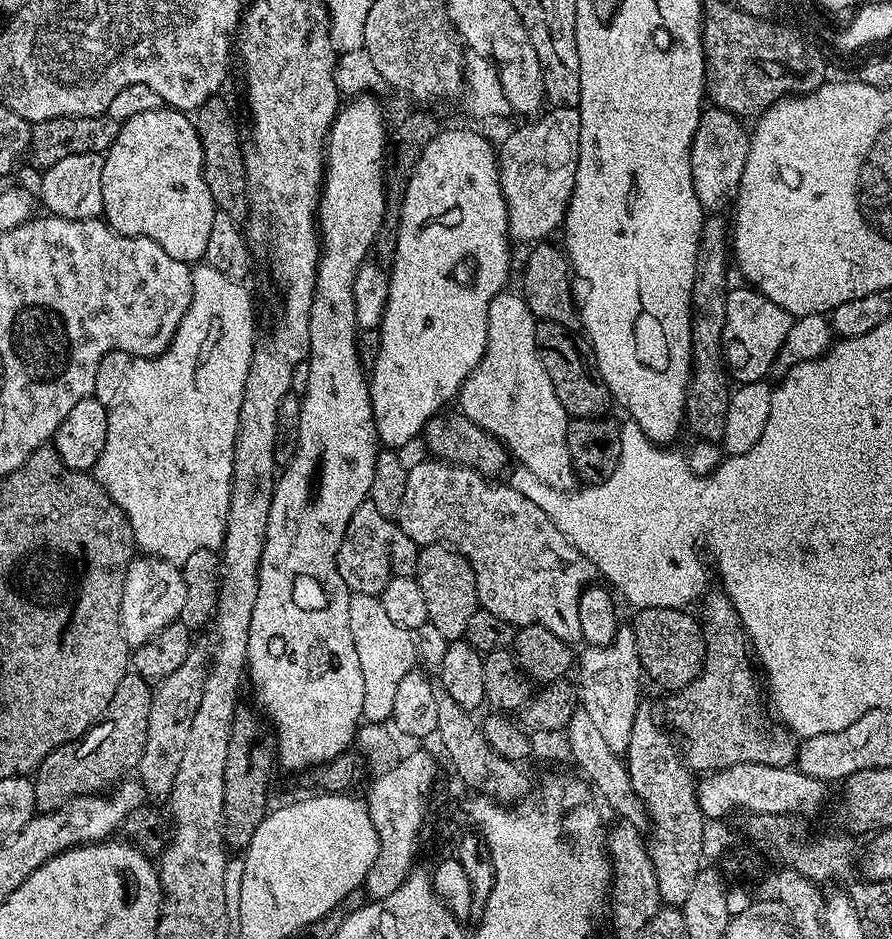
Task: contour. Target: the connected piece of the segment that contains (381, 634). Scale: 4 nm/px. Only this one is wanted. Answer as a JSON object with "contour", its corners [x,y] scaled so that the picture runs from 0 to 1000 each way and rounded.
{"contour":[[[396,632],[392,643],[392,671],[409,727],[406,765],[414,770],[432,770],[439,764],[443,736],[446,735],[447,727],[467,708],[465,678],[434,657],[425,636],[399,632]]]}

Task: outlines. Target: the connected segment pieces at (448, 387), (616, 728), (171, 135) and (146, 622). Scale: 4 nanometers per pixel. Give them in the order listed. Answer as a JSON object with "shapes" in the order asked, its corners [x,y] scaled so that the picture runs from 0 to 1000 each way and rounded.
{"shapes":[[[[499,135],[473,160],[473,168],[469,168],[469,177],[464,177],[464,185],[455,198],[455,215],[451,215],[451,236],[446,245],[446,266],[437,286],[435,299],[437,300],[437,317],[433,322],[433,334],[428,339],[425,350],[427,356],[427,373],[424,383],[415,393],[413,400],[413,414],[415,428],[419,437],[419,454],[422,468],[432,478],[443,479],[455,475],[455,471],[467,468],[474,461],[475,455],[482,449],[484,443],[494,442],[497,430],[512,425],[516,413],[522,403],[534,393],[540,377],[547,372],[547,331],[549,324],[559,311],[571,306],[570,289],[574,285],[574,268],[570,265],[572,252],[570,250],[570,216],[563,207],[561,197],[561,177],[558,162],[545,146],[529,136]]],[[[707,667],[691,670],[688,679],[674,690],[657,689],[654,698],[654,744],[649,753],[661,760],[675,786],[692,803],[703,802],[706,782],[711,777],[711,765],[717,754],[717,724],[720,712],[715,701],[715,684]]],[[[187,113],[155,121],[135,132],[132,147],[128,147],[115,168],[114,230],[119,237],[138,251],[163,251],[177,258],[191,275],[200,275],[209,282],[228,278],[231,258],[235,258],[235,241],[240,241],[244,223],[238,214],[235,198],[231,198],[226,151],[219,131],[207,120]]],[[[154,591],[141,607],[141,620],[137,628],[137,645],[135,646],[135,670],[139,683],[145,688],[156,688],[173,679],[186,667],[198,663],[204,654],[204,644],[209,642],[209,620],[204,616],[202,605],[188,596],[179,596],[176,592]]]]}

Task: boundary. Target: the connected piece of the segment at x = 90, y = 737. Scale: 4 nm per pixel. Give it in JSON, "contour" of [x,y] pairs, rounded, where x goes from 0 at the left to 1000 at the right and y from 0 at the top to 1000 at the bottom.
{"contour":[[[150,714],[132,726],[128,743],[111,771],[104,771],[94,783],[77,792],[65,794],[40,819],[36,836],[40,859],[45,865],[59,865],[85,848],[101,848],[129,836],[156,815],[164,794],[164,773],[168,769],[172,729]]]}

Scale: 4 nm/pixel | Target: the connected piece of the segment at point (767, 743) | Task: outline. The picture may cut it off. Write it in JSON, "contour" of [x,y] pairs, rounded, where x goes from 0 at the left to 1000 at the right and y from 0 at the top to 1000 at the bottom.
{"contour":[[[811,628],[797,630],[788,636],[789,649],[783,652],[785,669],[789,673],[789,708],[774,731],[748,742],[748,770],[765,789],[765,804],[777,823],[804,822],[814,816],[825,816],[827,812],[885,817],[892,808],[893,785],[873,766],[867,765],[859,750],[857,755],[852,747],[841,683],[816,632]]]}

